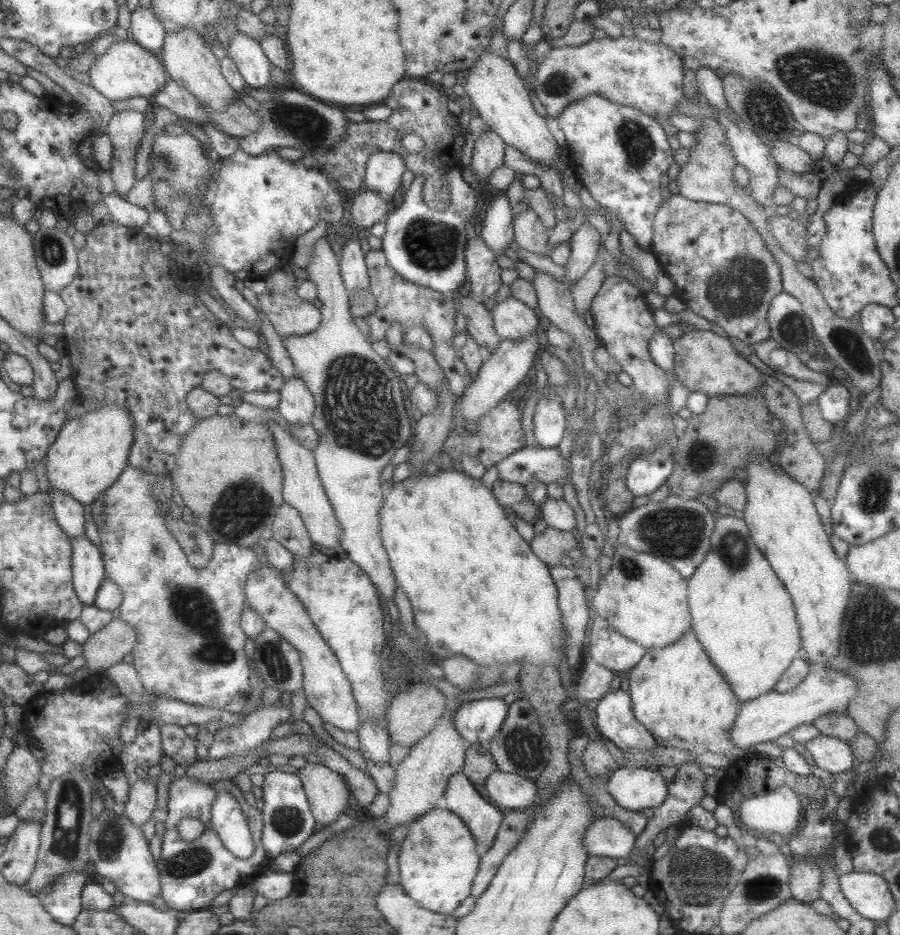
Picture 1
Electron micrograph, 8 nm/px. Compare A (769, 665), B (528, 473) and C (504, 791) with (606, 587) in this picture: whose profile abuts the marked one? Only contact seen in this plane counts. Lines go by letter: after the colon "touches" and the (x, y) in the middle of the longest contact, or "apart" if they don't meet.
A: touches (687, 605)
B: apart
C: apart

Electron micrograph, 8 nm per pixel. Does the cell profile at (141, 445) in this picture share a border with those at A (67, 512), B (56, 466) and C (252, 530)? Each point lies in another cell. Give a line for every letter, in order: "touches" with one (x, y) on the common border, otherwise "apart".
A: apart
B: touches (131, 424)
C: touches (180, 443)

